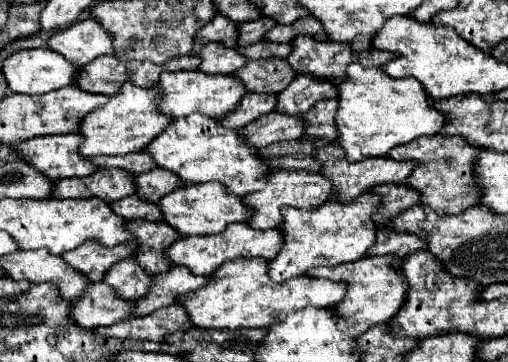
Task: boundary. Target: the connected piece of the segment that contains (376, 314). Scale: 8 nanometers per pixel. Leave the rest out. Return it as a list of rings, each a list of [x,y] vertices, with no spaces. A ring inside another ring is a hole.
[[[393,255],[365,257],[365,259],[349,261],[349,263],[343,263],[343,265],[309,269],[307,275],[327,277],[327,279],[333,279],[333,281],[347,281],[349,283],[345,299],[341,303],[337,303],[335,307],[347,319],[349,333],[353,337],[363,335],[373,325],[389,323],[391,317],[395,317],[395,313],[405,305],[405,299],[407,299],[407,277],[403,277],[403,271],[399,267],[395,267]]]

